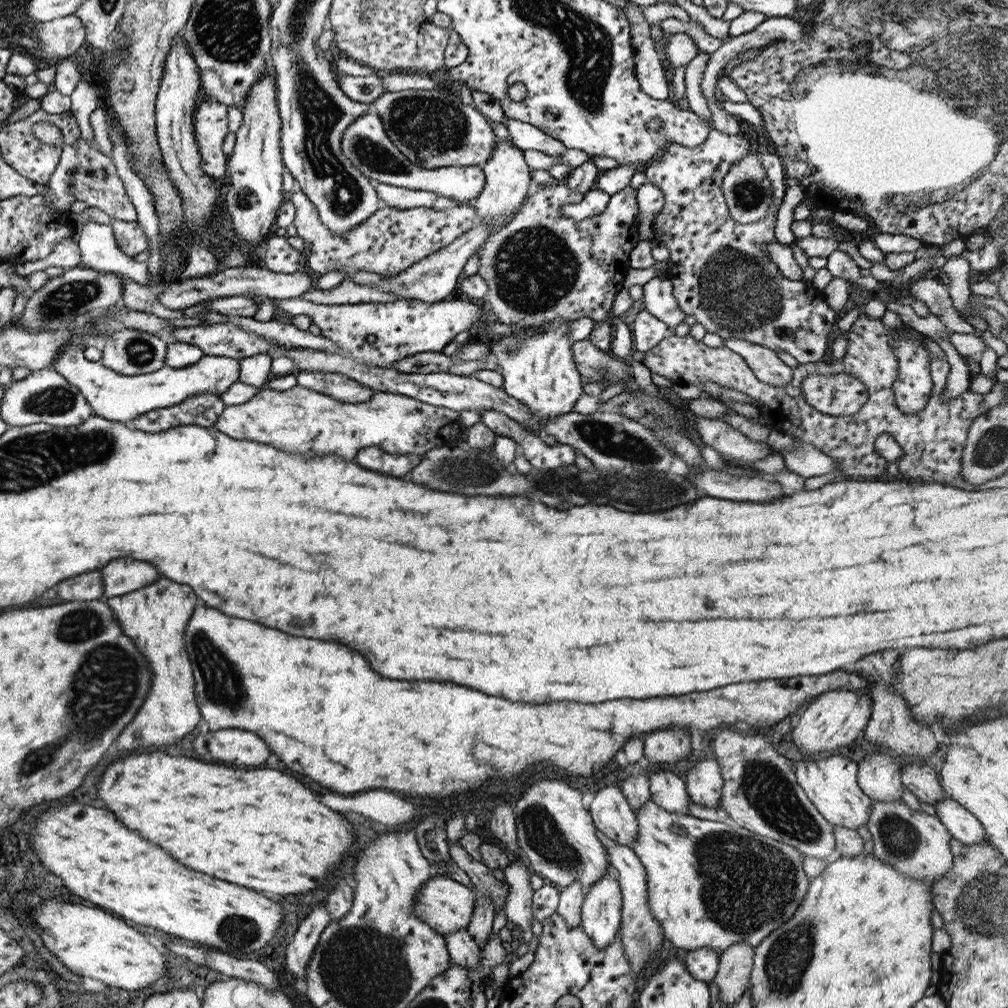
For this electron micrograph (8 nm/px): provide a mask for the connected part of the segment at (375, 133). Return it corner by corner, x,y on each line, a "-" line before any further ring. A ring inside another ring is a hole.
372,110
351,121
347,130
343,132
340,150
347,160
365,178
372,183
381,182
389,186
403,189
424,190
435,193
443,198
451,198
459,206
469,205
477,199
478,192
484,185
484,172
481,165
473,166
442,166
441,168
423,168
418,163
411,162
387,139
381,120

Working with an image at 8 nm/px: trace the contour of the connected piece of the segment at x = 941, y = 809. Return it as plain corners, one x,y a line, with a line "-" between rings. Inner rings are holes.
941,797
935,804
936,817
955,841
970,845
985,840
982,824
966,808
948,797

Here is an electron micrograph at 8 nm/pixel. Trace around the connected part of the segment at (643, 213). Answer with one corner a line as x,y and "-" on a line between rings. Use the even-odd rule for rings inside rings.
650,183
639,186
636,191
637,215
635,221
637,224
637,235
639,240
654,237
652,234
653,218
663,210
663,195
660,190

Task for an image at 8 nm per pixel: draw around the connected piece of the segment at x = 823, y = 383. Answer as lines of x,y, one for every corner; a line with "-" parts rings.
845,371
828,375
821,372
808,374
800,382
800,389
809,406
829,416
855,414
868,397
866,386

